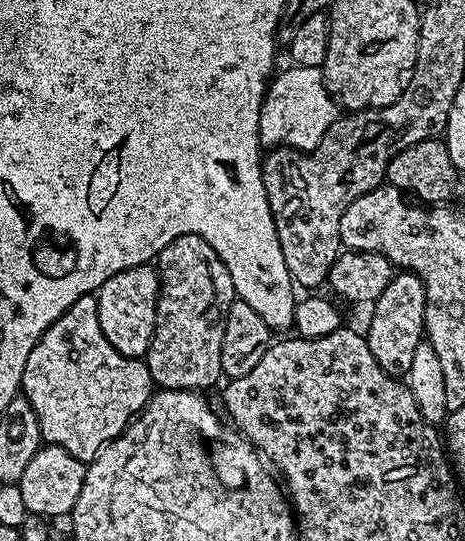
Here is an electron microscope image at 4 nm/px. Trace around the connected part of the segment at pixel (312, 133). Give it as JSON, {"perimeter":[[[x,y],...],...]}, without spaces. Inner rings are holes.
{"perimeter":[[[295,65],[287,68],[283,72],[281,70],[268,85],[258,118],[260,145],[265,148],[284,146],[311,151],[320,144],[325,131],[338,119],[339,105],[328,93],[322,69]]]}

